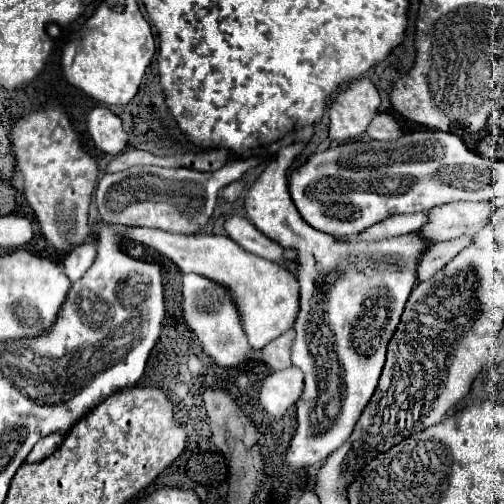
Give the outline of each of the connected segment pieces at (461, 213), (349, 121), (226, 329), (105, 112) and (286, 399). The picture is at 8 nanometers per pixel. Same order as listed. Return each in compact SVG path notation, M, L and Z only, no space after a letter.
M453 202L453 204L445 204L441 208L433 208L429 212L429 224L425 224L421 228L421 234L429 240L429 242L445 242L445 240L453 240L459 238L461 234L471 234L473 230L477 230L481 224L485 224L485 220L493 214L493 206L491 202Z
M359 78L347 84L331 102L331 138L339 142L355 140L365 134L369 122L377 114L381 98L367 78Z
M183 274L183 318L217 366L229 368L251 358L253 350L241 330L237 308L231 304L229 292L215 282L201 278L199 274Z
M95 108L89 112L89 134L95 146L111 156L121 154L129 140L121 118L109 108Z
M295 366L273 372L263 380L261 386L261 404L271 416L283 416L303 392L303 372Z

